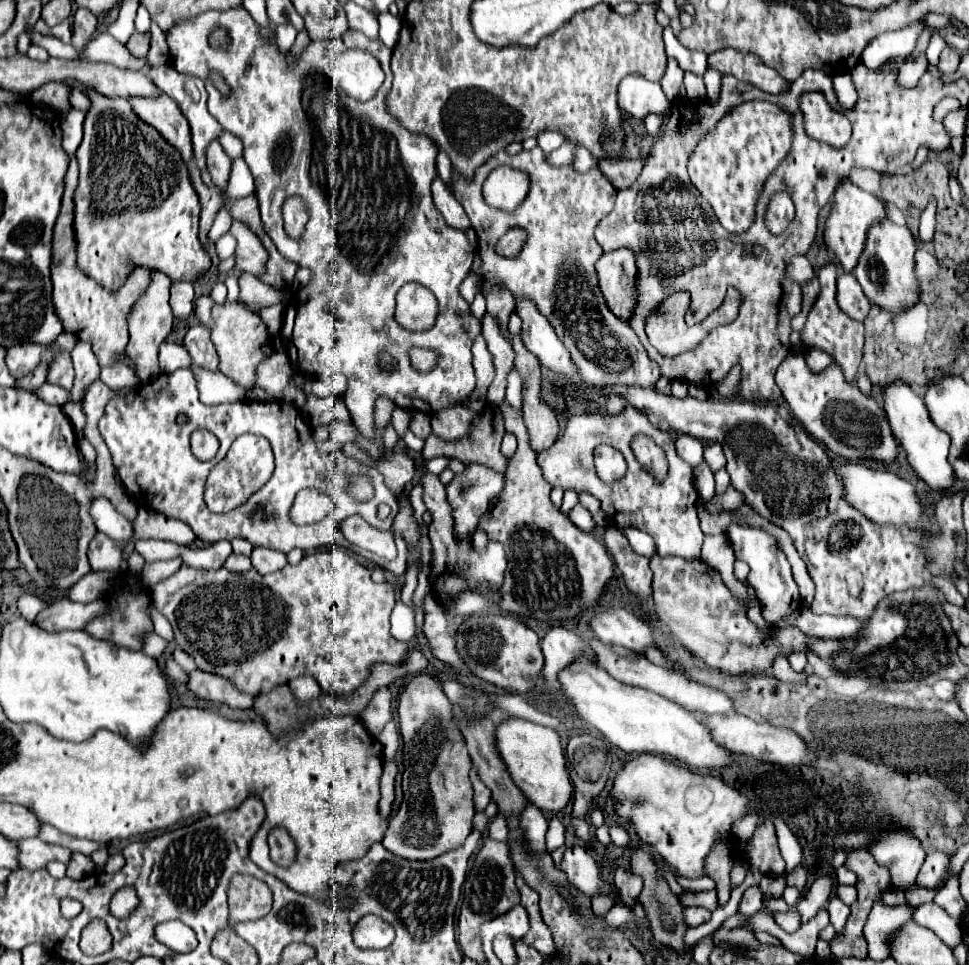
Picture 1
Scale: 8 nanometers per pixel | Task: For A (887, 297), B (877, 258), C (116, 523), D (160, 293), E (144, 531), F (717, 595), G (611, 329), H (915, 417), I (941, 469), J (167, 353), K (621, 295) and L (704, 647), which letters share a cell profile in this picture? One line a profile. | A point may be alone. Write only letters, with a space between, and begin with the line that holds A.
A B
C
D
E
F L
G
H I
J
K

